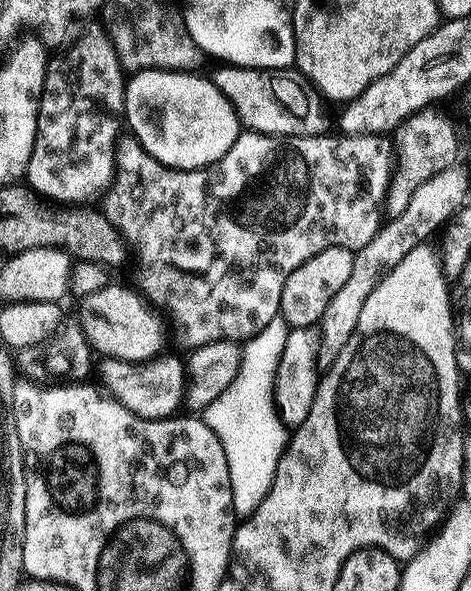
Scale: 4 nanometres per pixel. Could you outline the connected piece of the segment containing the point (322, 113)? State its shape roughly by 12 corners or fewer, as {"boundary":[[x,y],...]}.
{"boundary":[[228,64],[215,81],[246,131],[316,138],[322,95],[300,77]]}

